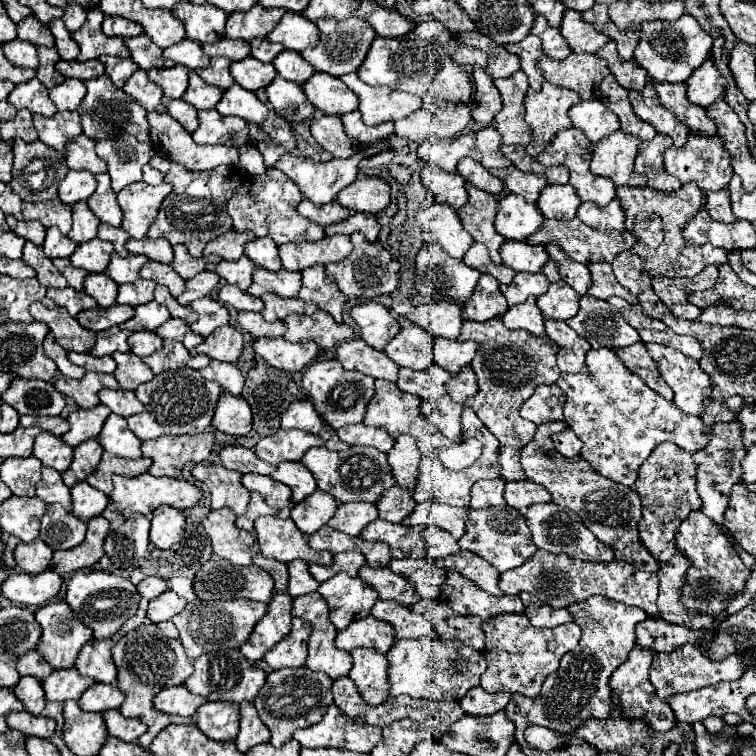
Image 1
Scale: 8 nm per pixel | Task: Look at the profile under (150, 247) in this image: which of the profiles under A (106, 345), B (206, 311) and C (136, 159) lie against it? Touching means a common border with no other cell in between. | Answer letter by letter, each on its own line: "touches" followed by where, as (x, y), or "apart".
A: apart
B: apart
C: apart

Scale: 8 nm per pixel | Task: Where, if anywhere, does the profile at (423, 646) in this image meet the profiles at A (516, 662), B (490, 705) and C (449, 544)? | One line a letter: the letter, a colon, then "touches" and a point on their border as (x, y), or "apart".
A: touches (484, 669)
B: touches (468, 691)
C: apart

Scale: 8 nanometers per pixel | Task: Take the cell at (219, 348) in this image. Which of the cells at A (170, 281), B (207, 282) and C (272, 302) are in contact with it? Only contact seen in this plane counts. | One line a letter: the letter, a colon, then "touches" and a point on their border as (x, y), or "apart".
A: apart
B: apart
C: apart

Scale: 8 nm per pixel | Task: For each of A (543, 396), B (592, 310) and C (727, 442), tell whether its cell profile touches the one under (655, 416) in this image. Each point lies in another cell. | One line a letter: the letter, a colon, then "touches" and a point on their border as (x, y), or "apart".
A: touches (564, 398)
B: touches (603, 347)
C: touches (707, 444)

